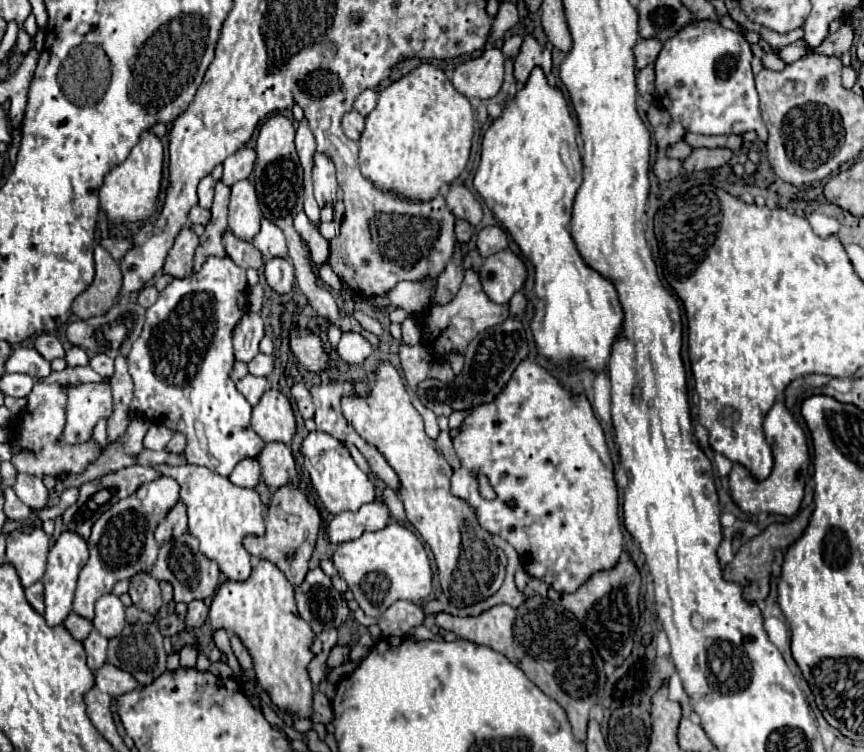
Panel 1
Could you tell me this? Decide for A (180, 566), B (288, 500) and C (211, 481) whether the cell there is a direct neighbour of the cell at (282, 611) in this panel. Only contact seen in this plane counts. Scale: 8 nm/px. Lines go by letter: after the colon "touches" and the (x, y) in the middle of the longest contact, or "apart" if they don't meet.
A: touches (215, 590)
B: touches (278, 569)
C: touches (241, 580)

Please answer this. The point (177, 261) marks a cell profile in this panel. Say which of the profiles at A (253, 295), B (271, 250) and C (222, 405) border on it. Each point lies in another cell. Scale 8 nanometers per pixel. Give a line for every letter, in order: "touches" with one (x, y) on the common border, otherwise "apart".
A: apart
B: apart
C: touches (184, 278)

